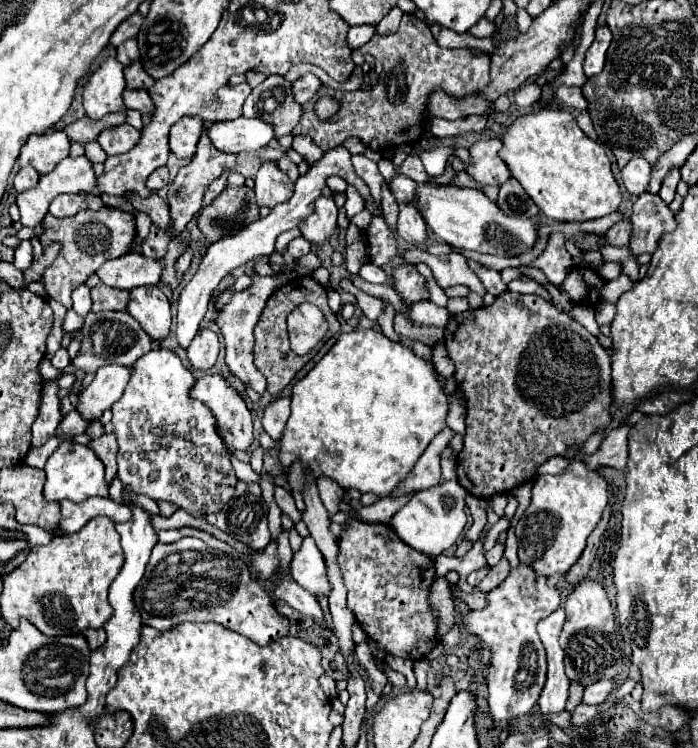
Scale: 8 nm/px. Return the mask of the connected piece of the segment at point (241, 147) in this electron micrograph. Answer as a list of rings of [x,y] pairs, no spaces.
[[[236,118],[226,122],[214,122],[206,128],[212,146],[226,154],[256,152],[264,148],[272,138],[272,126],[258,122],[258,118]]]

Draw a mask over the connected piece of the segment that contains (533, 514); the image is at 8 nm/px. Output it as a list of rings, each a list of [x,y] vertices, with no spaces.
[[[572,462],[562,474],[542,474],[532,488],[532,502],[516,524],[518,558],[544,576],[566,574],[580,558],[588,534],[608,504],[608,482],[582,462]]]

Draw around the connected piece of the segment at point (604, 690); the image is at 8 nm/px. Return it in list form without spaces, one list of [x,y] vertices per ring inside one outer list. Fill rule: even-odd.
[[[600,680],[600,682],[592,684],[592,686],[586,686],[586,688],[584,688],[582,702],[588,704],[588,706],[598,706],[598,704],[602,704],[602,702],[606,700],[608,692],[612,690],[612,686],[614,686],[612,680]]]

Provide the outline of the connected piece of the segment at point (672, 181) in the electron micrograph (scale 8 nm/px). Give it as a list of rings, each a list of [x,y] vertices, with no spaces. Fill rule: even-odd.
[[[672,168],[672,170],[668,172],[668,176],[664,178],[662,188],[660,188],[660,192],[658,192],[660,198],[662,198],[666,204],[672,202],[674,194],[676,194],[676,186],[678,186],[678,182],[680,182],[680,172],[678,172],[678,168]]]

